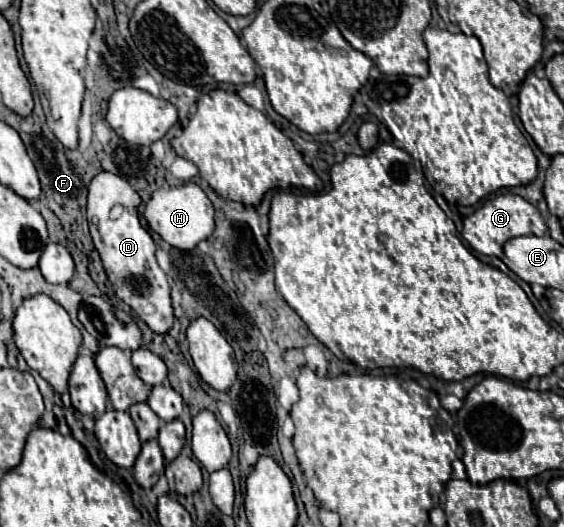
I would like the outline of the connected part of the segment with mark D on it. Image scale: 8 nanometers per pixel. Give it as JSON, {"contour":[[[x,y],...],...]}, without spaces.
{"contour":[[[101,171],[91,179],[87,221],[89,231],[103,261],[105,273],[115,289],[115,295],[125,301],[155,333],[167,333],[173,325],[173,307],[169,297],[169,283],[155,259],[155,243],[149,231],[141,225],[137,207],[139,193],[119,175]]]}

